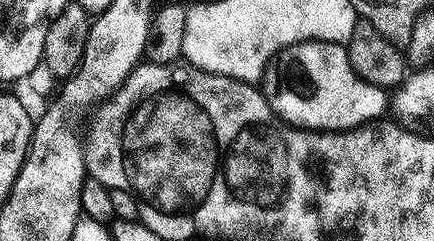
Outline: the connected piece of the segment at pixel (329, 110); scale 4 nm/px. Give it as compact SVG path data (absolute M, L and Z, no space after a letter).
M300 42L281 51L265 72L263 93L282 122L302 130L330 132L378 121L387 98L386 91L367 84L351 68L349 51L340 42Z

